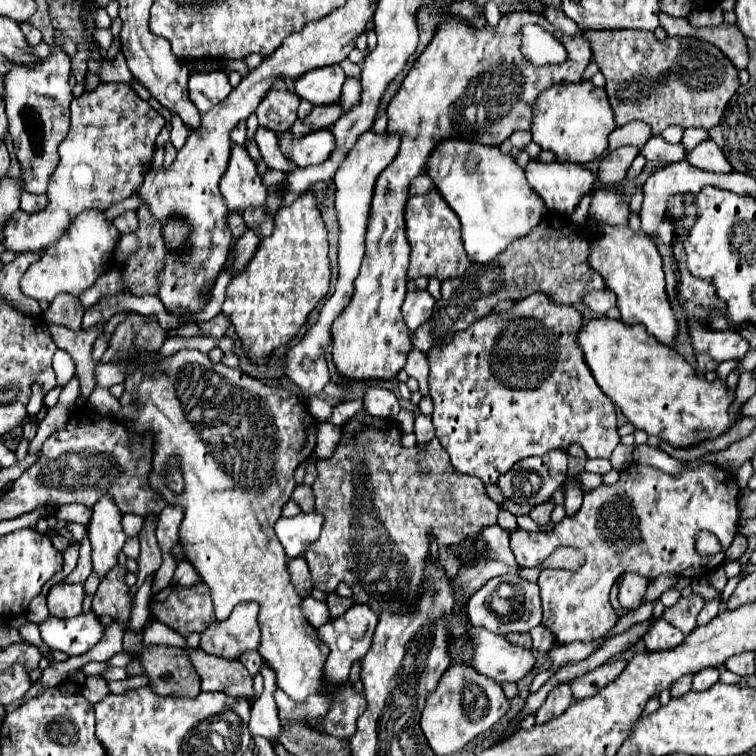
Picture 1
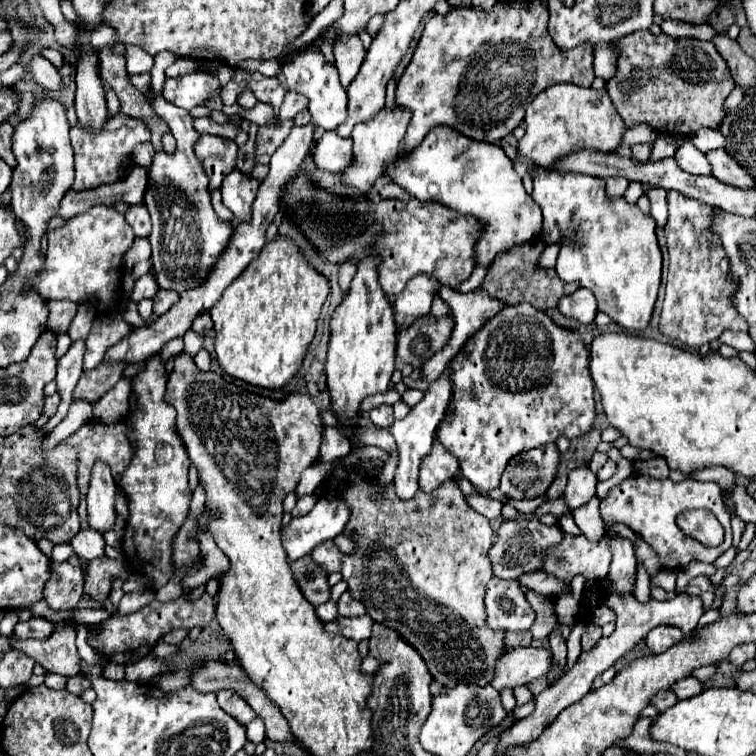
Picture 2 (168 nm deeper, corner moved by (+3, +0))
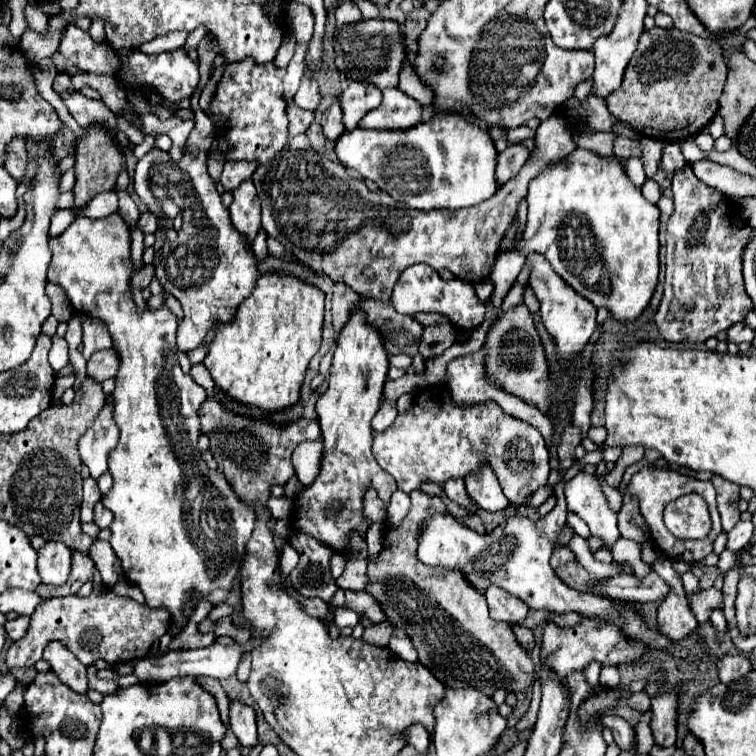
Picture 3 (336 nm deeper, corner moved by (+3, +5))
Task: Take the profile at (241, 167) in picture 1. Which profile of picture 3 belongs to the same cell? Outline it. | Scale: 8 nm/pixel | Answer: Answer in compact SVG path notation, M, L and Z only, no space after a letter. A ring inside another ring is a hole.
M244 180L234 192L234 200L230 204L230 216L234 226L246 236L248 244L260 230L260 198L256 194L254 182Z

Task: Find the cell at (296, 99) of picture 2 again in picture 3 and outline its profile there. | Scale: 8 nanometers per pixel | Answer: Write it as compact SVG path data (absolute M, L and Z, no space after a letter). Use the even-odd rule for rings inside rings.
M302 78L302 84L294 96L294 104L306 110L316 110L320 104L320 90L318 90L318 82L310 80L310 78Z

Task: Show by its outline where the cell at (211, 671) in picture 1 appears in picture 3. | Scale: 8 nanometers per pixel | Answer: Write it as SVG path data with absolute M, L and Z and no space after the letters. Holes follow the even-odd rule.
M230 700L230 730L236 734L242 746L256 746L256 712L254 708Z

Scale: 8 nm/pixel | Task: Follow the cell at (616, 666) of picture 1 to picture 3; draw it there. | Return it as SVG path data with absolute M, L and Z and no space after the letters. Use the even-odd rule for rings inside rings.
M602 666L600 670L600 684L606 688L614 688L620 684L620 676L618 676L618 668L616 666Z

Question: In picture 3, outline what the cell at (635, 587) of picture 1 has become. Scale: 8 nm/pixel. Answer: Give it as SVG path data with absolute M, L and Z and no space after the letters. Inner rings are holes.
M578 472L564 486L568 510L578 514L590 528L592 536L602 538L604 548L612 550L616 540L620 538L618 518L608 508L608 502L600 490L600 484L592 474Z

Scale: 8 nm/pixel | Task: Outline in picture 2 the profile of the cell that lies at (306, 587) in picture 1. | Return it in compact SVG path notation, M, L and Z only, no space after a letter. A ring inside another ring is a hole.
M302 557L292 565L294 579L302 591L302 595L314 605L322 605L330 599L330 585L328 585L328 573L310 557Z

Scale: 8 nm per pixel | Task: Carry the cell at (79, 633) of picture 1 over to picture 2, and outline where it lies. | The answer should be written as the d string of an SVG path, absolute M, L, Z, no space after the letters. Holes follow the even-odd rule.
M32 617L30 621L20 621L14 631L12 637L16 639L46 639L50 637L50 631L54 631L54 623L42 619L42 617Z

